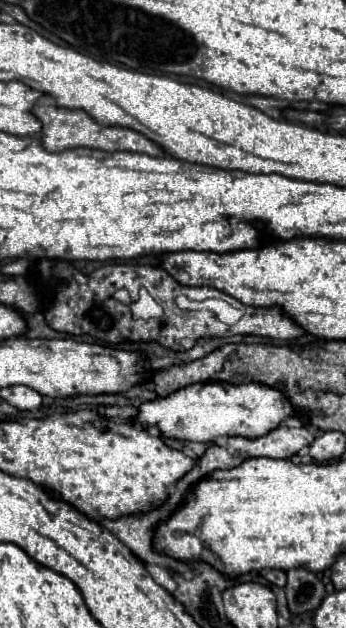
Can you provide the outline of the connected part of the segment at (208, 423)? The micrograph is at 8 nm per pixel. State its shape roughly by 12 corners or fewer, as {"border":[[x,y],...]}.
{"border":[[258,382],[194,384],[142,404],[168,438],[258,438],[294,414]]}

